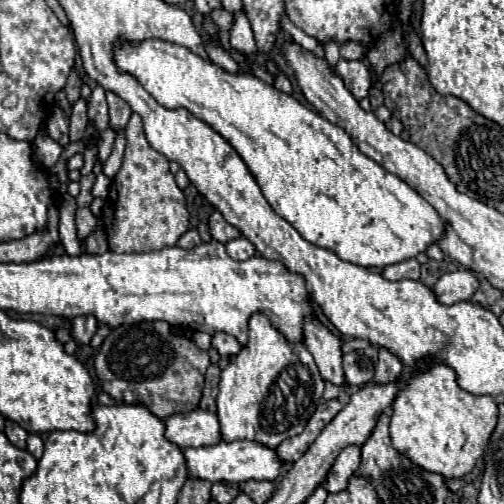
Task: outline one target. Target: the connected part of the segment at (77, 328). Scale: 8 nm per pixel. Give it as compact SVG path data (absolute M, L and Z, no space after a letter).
M77 316L73 318L73 338L79 346L89 344L93 334L97 330L97 320L93 320L93 316Z

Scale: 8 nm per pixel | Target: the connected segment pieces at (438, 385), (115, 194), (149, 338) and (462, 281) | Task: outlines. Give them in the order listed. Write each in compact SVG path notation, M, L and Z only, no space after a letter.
M435 364L417 372L397 392L389 436L397 452L407 454L417 466L441 476L459 478L475 466L497 424L497 404L491 396L473 396L457 388L453 372L445 364Z
M131 114L127 126L127 148L121 170L109 186L109 196L103 204L101 222L107 230L109 250L113 252L149 252L165 246L175 246L181 234L189 228L189 212L185 196L175 184L169 170L169 160L155 152L143 134L141 116Z
M141 322L113 328L99 348L99 360L95 356L95 372L99 372L99 386L103 392L117 402L143 402L159 418L191 412L199 406L207 366L207 352L199 350L189 338L173 334L171 326L165 322Z
M457 270L441 276L433 292L443 304L455 304L461 300L471 300L477 288L479 288L479 280L473 276L471 270Z

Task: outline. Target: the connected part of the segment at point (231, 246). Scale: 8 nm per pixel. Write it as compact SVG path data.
M243 236L241 238L235 238L235 240L229 240L225 244L229 256L233 256L233 260L247 260L251 256L255 256L255 248L249 240L245 240Z

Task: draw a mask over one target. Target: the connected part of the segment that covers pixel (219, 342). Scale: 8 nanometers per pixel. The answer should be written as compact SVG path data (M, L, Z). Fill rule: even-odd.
M217 332L217 334L213 336L213 348L215 348L223 358L233 358L233 356L241 350L241 344L239 344L233 336L229 336L229 334L225 334L225 332Z

